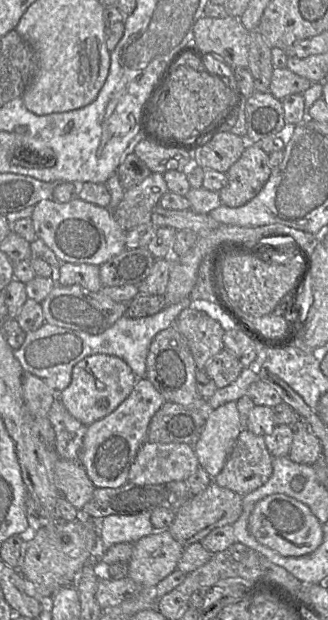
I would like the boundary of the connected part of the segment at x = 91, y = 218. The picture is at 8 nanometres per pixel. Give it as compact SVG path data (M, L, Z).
M80 198L67 203L46 199L34 207L31 217L39 239L64 263L92 264L100 266L119 255L125 247L126 231L113 212Z

